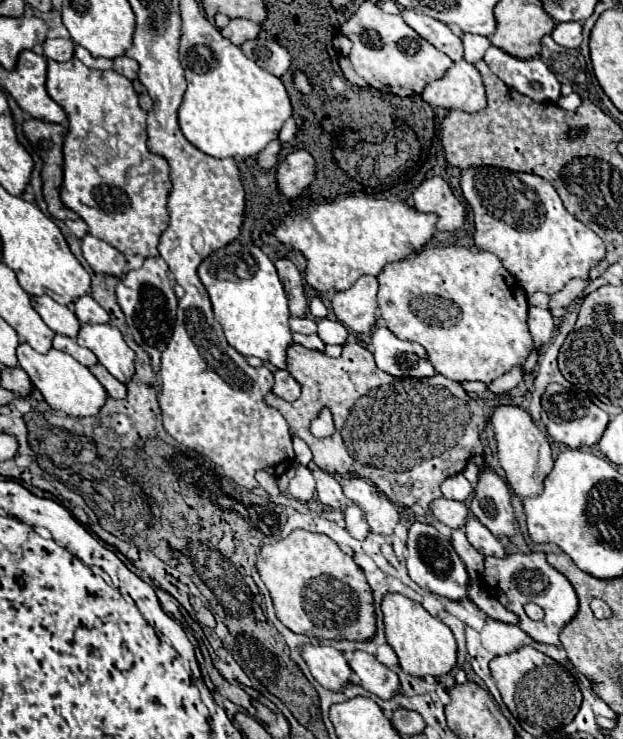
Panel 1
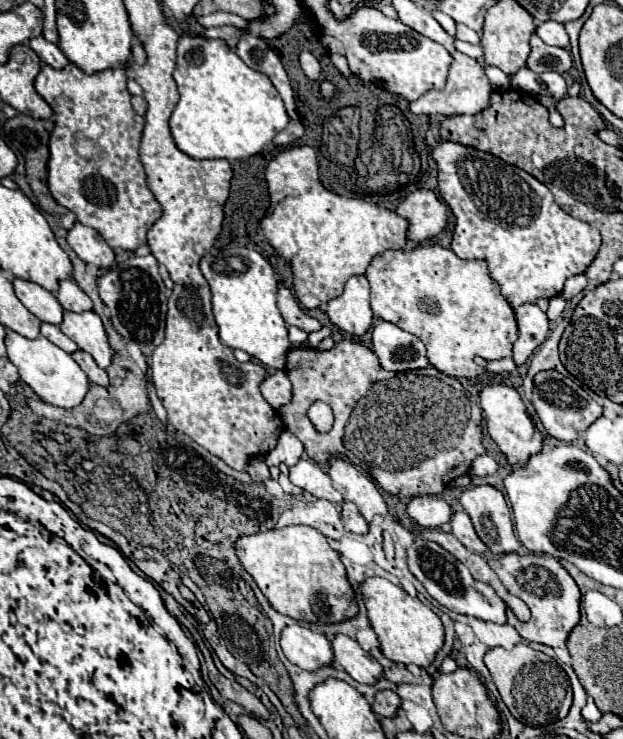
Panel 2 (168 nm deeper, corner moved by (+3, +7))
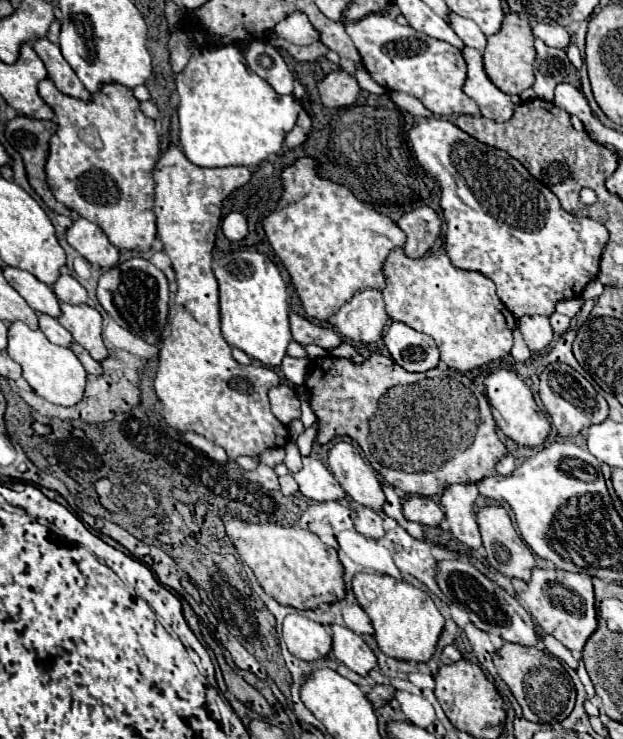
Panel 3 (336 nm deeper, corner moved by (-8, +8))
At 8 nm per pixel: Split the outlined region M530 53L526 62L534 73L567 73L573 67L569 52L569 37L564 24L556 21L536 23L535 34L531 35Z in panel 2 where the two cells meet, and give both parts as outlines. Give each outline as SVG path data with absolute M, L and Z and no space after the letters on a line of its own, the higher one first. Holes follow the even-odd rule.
M543 21L536 23L535 34L546 43L546 45L569 48L569 37L564 24L556 21Z
M531 35L530 53L526 62L534 73L567 73L573 67L571 53L567 48L546 45L538 35Z

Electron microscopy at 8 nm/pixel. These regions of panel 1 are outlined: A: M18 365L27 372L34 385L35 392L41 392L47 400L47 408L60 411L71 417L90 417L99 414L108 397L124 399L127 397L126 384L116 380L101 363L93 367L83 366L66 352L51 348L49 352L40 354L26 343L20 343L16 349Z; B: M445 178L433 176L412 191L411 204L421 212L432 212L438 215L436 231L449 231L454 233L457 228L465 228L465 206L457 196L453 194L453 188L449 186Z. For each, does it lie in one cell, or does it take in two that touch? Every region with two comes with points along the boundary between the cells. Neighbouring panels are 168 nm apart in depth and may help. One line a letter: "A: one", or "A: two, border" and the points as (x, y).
A: two, border (89, 367), (88, 369), (108, 396)
B: one

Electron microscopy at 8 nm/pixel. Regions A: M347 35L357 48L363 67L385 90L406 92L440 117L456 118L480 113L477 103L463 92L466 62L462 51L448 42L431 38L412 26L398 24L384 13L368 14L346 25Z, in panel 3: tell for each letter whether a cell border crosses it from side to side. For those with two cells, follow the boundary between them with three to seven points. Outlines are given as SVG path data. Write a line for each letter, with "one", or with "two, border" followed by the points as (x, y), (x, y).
A: one

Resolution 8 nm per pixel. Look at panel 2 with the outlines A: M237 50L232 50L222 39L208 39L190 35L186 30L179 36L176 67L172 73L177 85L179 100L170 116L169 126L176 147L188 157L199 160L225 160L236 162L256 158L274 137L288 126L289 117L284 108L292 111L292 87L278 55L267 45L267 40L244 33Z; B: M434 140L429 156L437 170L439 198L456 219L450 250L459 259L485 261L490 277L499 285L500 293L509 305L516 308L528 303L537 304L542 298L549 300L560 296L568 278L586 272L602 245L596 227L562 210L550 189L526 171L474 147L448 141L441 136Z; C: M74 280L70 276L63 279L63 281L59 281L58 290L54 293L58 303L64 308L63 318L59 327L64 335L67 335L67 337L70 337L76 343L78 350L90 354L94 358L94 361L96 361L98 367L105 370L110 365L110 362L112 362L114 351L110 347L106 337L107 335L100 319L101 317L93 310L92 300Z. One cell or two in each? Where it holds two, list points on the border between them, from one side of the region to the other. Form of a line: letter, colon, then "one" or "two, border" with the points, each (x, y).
A: two, border (235, 50), (234, 52), (246, 64), (261, 72), (271, 82), (284, 102)
B: one
C: two, border (64, 310), (74, 312), (92, 310)

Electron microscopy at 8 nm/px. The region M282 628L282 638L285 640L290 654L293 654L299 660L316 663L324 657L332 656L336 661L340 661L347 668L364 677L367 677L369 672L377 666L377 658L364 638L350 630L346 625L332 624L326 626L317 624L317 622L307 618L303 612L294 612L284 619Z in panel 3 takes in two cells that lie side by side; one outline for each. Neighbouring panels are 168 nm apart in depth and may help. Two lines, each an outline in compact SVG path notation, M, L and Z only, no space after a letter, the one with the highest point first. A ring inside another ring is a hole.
M294 612L284 619L282 628L290 654L299 660L316 663L331 656L333 637L329 626L317 624L303 612Z
M332 624L329 631L333 637L331 656L359 676L367 677L377 666L378 661L364 638L346 625Z

